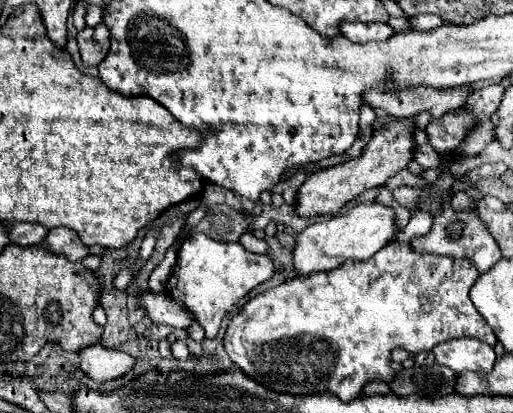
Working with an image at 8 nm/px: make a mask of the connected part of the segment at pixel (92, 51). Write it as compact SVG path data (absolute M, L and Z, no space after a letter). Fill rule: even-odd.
M97 24L95 28L83 28L77 34L77 42L81 48L81 58L85 66L97 66L109 48L109 32L105 24Z

